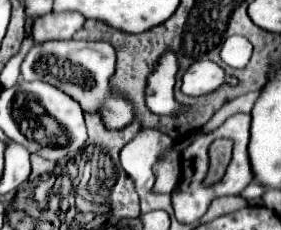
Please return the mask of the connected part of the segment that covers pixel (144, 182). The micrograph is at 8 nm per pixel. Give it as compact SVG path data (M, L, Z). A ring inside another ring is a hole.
M141 129L119 153L121 167L135 181L141 213L149 211L149 181L155 181L153 163L167 147L167 135L157 129Z

